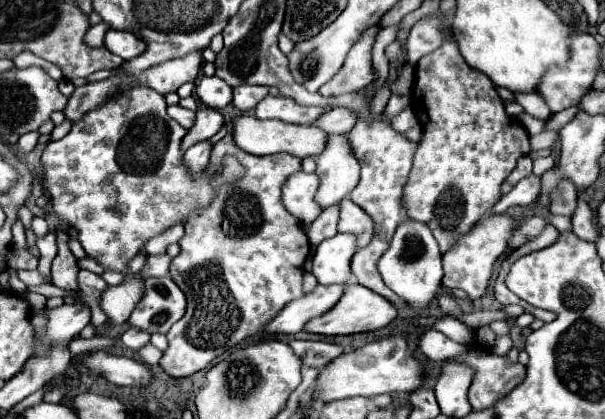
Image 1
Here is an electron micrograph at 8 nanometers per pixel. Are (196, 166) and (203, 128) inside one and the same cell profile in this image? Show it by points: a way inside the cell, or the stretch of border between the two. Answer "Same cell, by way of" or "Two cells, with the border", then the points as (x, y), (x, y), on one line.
Two cells, with the border (184, 151), (187, 151), (191, 146), (193, 146), (193, 144), (201, 142), (201, 140), (209, 139)

